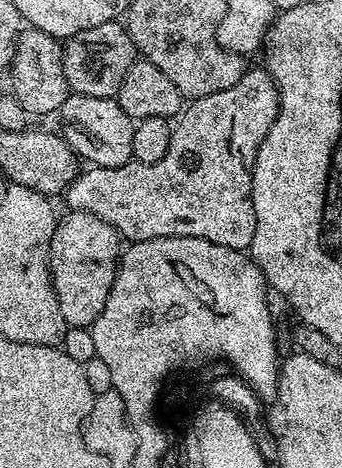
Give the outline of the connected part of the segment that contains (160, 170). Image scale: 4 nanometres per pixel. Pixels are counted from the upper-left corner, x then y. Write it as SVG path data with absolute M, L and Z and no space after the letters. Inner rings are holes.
M250 67L243 78L235 82L235 86L227 86L227 90L219 90L219 94L207 94L192 101L180 113L173 130L171 146L167 154L159 158L159 162L130 162L118 168L86 167L78 171L77 177L70 182L63 193L63 199L70 204L70 209L95 214L95 218L114 228L118 237L129 242L164 236L190 236L215 242L219 246L248 250L255 238L257 221L251 198L255 158L280 108L281 96L277 92L277 83L269 77L264 67Z

